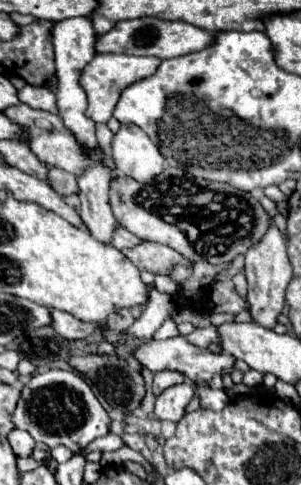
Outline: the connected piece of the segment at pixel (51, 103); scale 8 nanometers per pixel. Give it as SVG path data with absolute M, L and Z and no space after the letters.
M26 84L22 90L18 90L18 100L32 106L32 108L40 108L40 110L46 110L46 112L52 112L52 114L58 112L56 110L56 98L50 92L50 88L46 88L46 86Z

